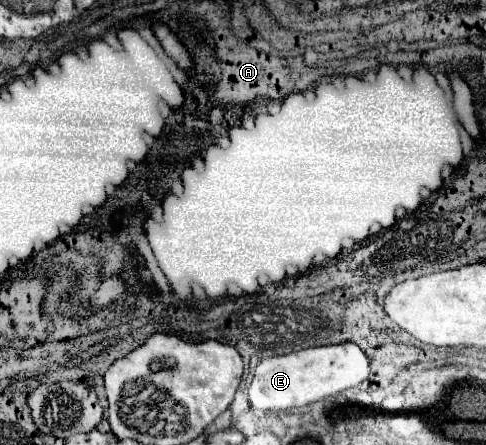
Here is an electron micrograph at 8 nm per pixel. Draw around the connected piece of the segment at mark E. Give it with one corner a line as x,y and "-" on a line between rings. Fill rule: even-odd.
353,342
337,346
319,346
309,350
299,350
285,356
265,358
255,368
253,382
249,386
249,402
255,410
291,410
301,408
341,390
359,386
369,378
369,358

